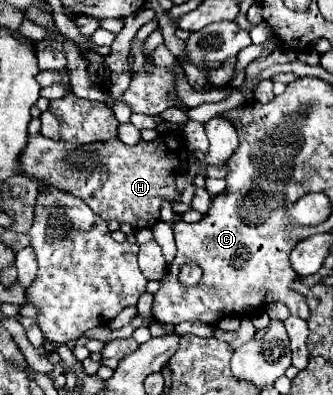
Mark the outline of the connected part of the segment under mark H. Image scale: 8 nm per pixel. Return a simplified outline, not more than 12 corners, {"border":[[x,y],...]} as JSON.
{"border":[[180,131],[150,143],[36,135],[26,175],[144,229],[180,201]]}

